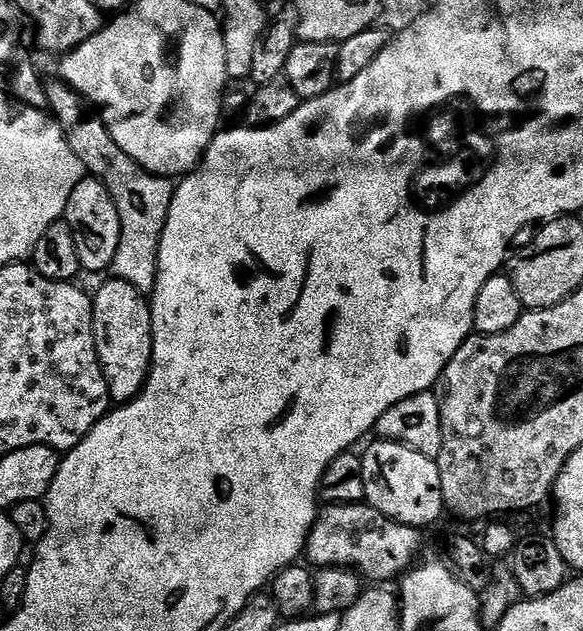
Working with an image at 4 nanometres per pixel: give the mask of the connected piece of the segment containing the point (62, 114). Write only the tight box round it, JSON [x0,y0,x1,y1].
[47,80,176,296]

